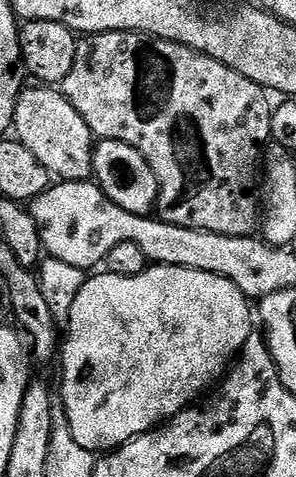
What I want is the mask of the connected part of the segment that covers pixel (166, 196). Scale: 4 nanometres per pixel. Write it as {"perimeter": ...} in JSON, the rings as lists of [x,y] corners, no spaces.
{"perimeter":[[[110,30],[80,37],[78,43],[77,60],[61,83],[61,93],[81,112],[96,139],[121,140],[149,160],[159,185],[159,221],[221,236],[252,237],[261,226],[261,163],[271,142],[272,95],[209,55],[163,38]]]}

